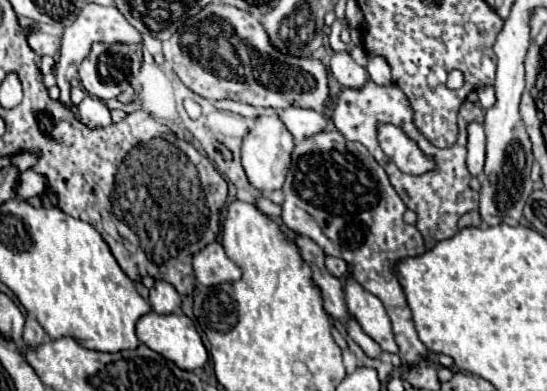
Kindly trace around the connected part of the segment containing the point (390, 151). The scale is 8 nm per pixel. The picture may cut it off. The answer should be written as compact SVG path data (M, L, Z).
M378 124L378 142L384 154L406 174L418 176L436 170L434 158L426 156L418 144L394 124Z

